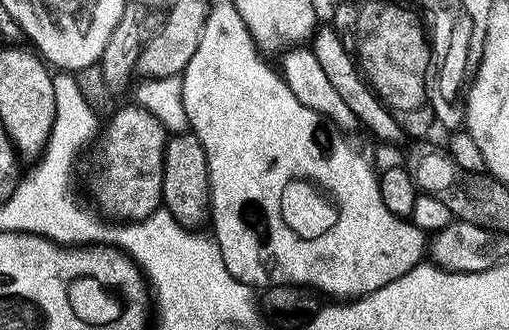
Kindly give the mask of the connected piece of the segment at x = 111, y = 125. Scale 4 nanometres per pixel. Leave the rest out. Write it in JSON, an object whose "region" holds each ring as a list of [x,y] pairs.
{"region":[[[122,106],[105,121],[86,160],[86,188],[104,215],[122,220],[118,222],[137,222],[159,211],[167,139],[166,129],[147,108]]]}

